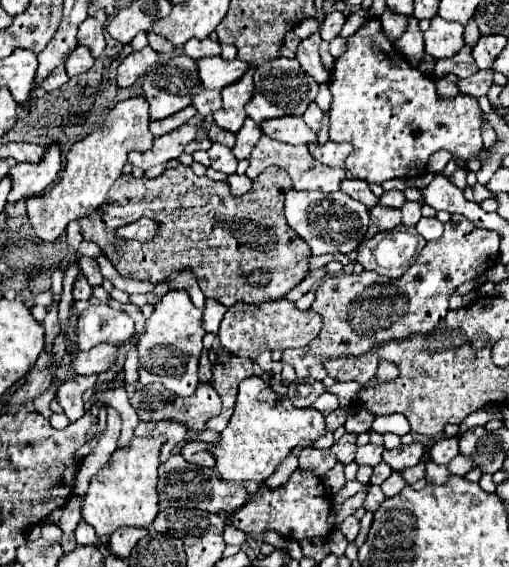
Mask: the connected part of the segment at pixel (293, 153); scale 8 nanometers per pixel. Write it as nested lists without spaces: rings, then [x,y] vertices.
[[[261,136],[259,142],[255,144],[251,156],[249,156],[249,168],[247,168],[247,176],[251,180],[255,180],[265,168],[269,168],[271,164],[281,166],[283,170],[289,172],[291,180],[293,180],[293,188],[295,190],[319,190],[319,192],[335,192],[339,190],[341,182],[347,178],[347,170],[341,168],[329,168],[317,160],[313,160],[313,156],[309,154],[307,146],[289,146],[283,142],[277,142],[269,136]]]

